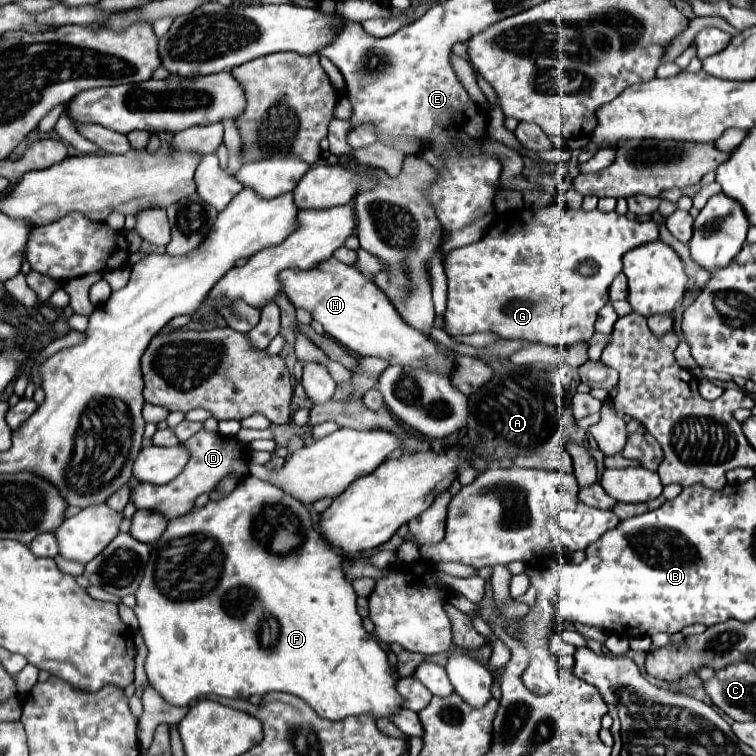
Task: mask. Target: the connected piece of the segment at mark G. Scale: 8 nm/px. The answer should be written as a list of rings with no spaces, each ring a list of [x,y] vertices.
[[[560,204],[512,212],[498,218],[478,242],[446,254],[448,306],[442,328],[450,336],[494,332],[506,340],[528,340],[552,346],[584,342],[594,332],[598,310],[608,302],[610,282],[622,272],[622,256],[654,240],[658,240],[658,224],[654,220],[628,220],[616,212],[570,210]]]

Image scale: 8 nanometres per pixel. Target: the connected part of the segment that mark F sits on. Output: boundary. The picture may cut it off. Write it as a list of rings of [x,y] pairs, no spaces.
[[[246,476],[226,498],[214,502],[210,500],[206,506],[194,512],[170,520],[166,532],[158,538],[156,544],[152,544],[150,560],[146,564],[142,584],[136,592],[136,606],[134,606],[140,632],[144,634],[144,642],[148,646],[146,674],[150,686],[154,686],[158,694],[172,706],[188,706],[196,698],[214,696],[214,694],[222,698],[248,698],[252,694],[262,696],[266,692],[278,690],[306,700],[316,714],[328,720],[344,720],[348,716],[362,716],[362,714],[372,714],[374,720],[380,718],[392,720],[404,708],[402,706],[404,698],[396,690],[398,678],[378,640],[364,630],[362,618],[356,610],[356,592],[352,584],[346,582],[340,564],[342,558],[332,548],[328,548],[322,542],[320,534],[316,532],[308,508],[302,506],[298,500],[286,496],[274,484],[268,484],[254,476]]]

